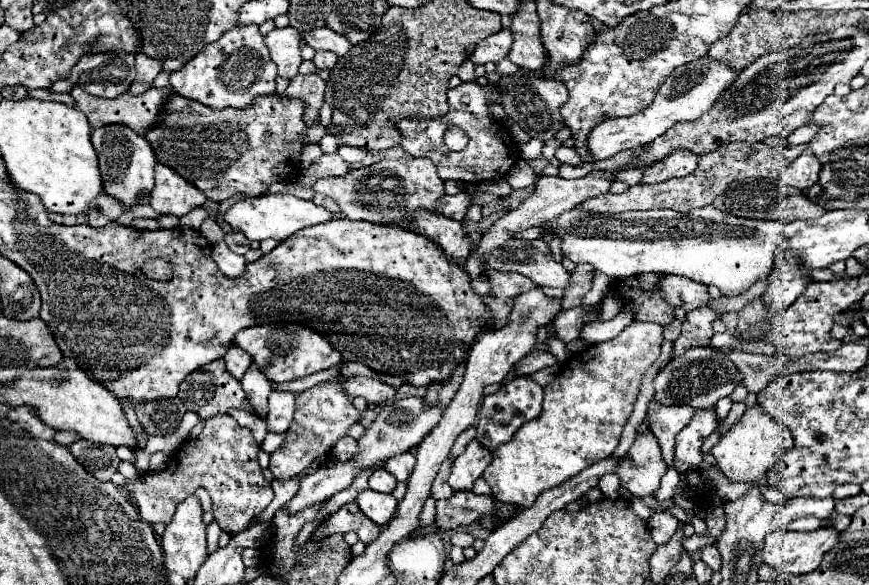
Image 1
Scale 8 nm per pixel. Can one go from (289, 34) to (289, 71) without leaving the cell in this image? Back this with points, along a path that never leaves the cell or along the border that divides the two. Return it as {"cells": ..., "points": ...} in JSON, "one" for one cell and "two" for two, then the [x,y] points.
{"cells":"one","points":[[283,69]]}

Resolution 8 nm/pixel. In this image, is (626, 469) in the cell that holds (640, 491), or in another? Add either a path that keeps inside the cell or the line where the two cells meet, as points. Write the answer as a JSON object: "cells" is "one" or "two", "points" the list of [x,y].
{"cells":"one","points":[[644,482]]}

